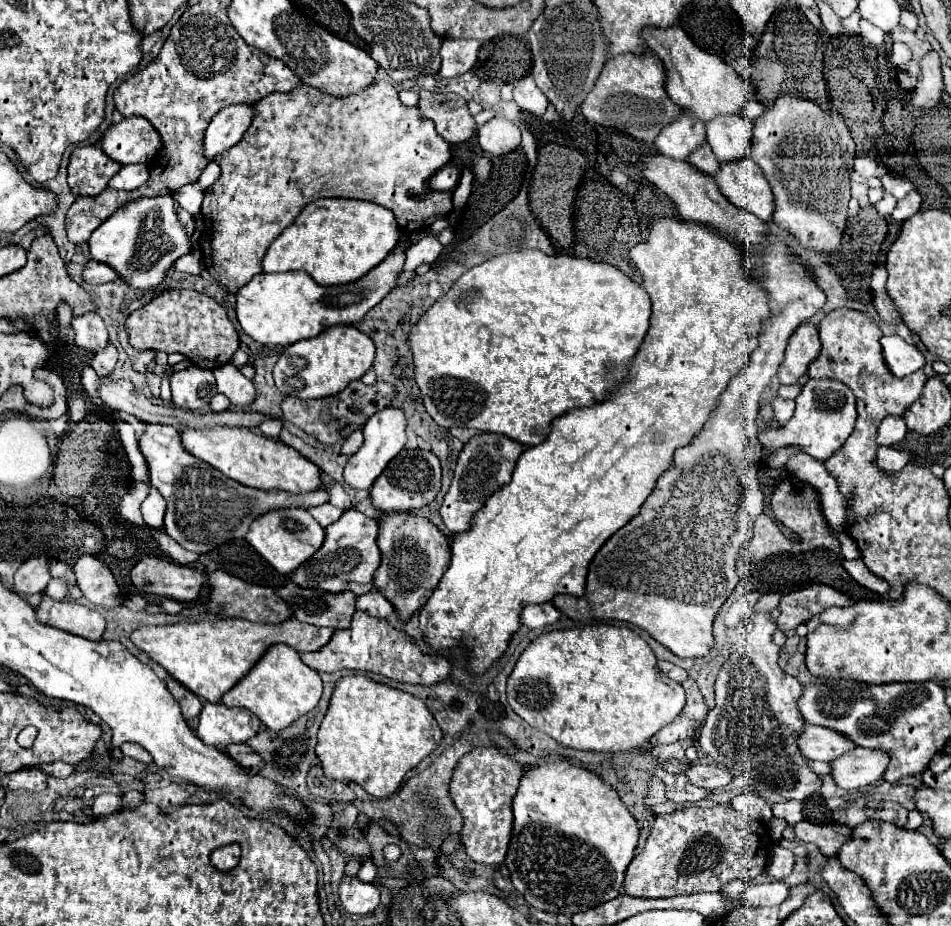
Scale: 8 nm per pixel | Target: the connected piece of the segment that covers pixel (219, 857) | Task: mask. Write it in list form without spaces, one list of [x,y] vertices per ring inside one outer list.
[[[239,843],[227,845],[225,849],[217,849],[217,851],[213,851],[213,861],[221,869],[233,869],[237,865],[237,853],[239,853],[239,849],[241,849]]]

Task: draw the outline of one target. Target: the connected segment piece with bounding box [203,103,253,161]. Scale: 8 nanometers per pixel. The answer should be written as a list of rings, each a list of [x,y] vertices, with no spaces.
[[[245,103],[221,109],[211,119],[205,131],[205,141],[203,141],[205,159],[213,161],[219,153],[233,147],[251,125],[251,117],[253,117],[253,107]]]

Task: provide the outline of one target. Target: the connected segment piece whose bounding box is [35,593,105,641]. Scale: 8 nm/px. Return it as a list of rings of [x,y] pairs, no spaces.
[[[43,593],[35,613],[37,621],[91,641],[99,641],[105,631],[105,619],[97,611],[77,601],[55,601],[47,593]]]

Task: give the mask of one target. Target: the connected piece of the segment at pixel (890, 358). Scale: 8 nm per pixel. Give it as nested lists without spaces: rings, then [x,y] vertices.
[[[899,335],[881,337],[881,347],[883,347],[885,365],[889,367],[893,377],[901,379],[901,377],[921,369],[925,363],[921,351],[915,345],[905,343]]]

